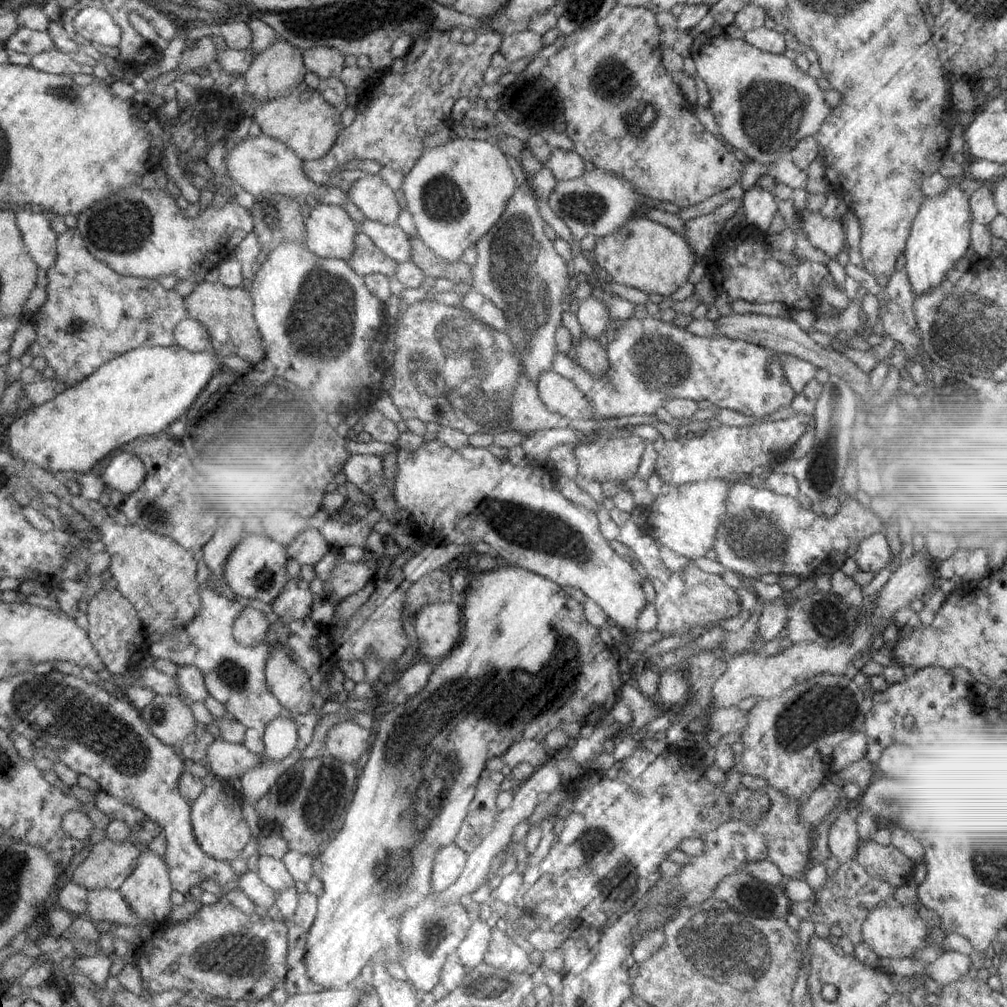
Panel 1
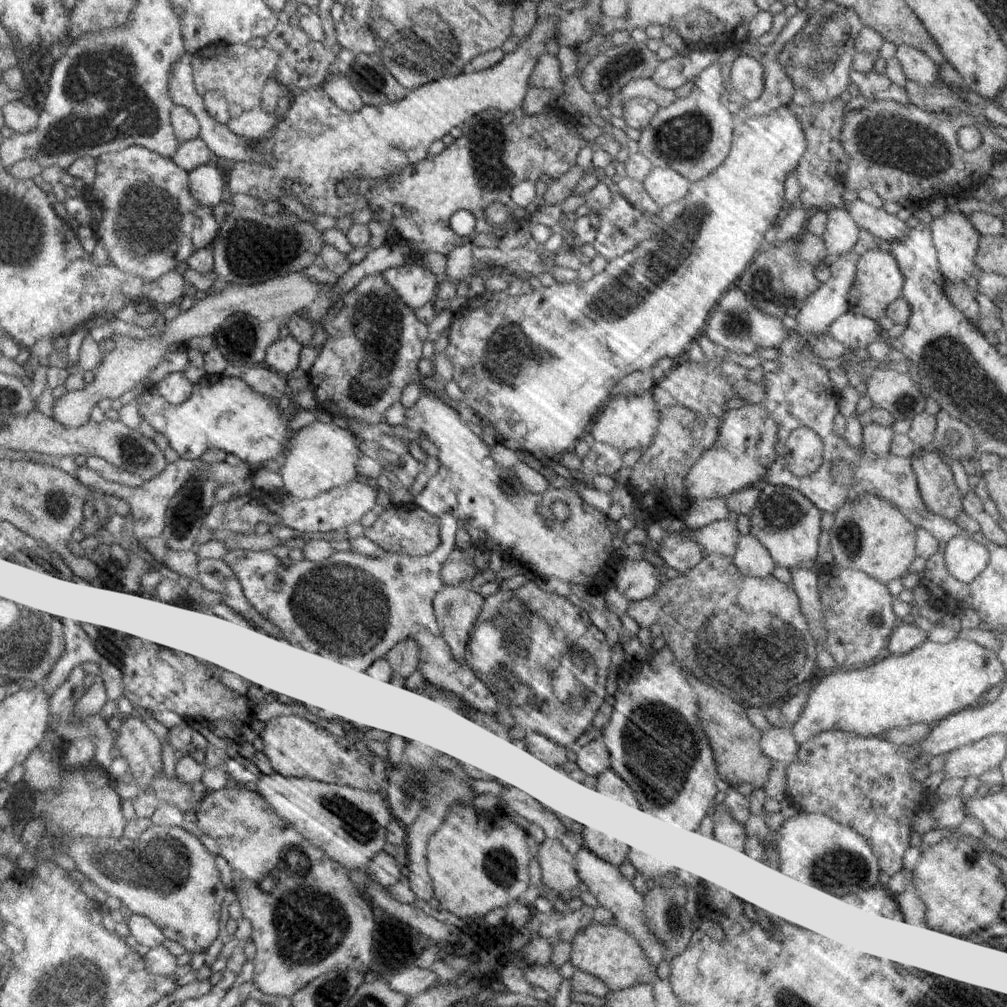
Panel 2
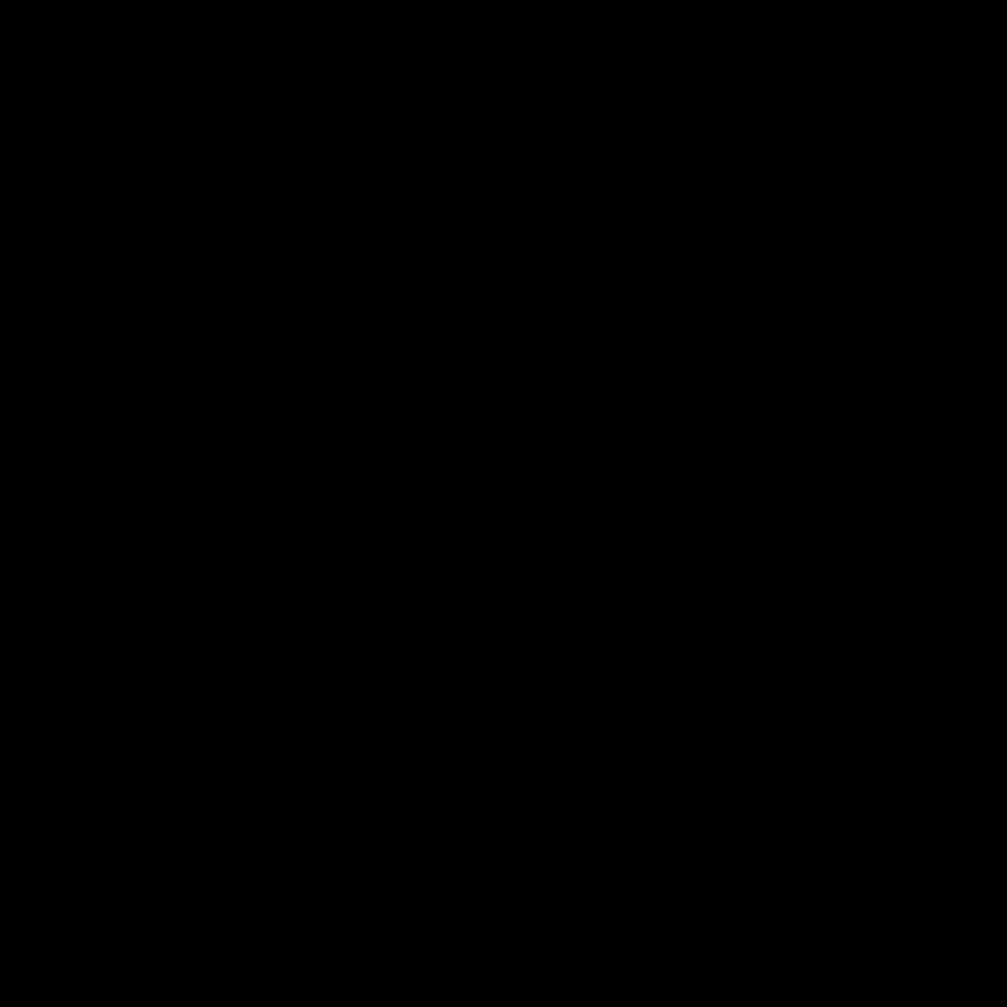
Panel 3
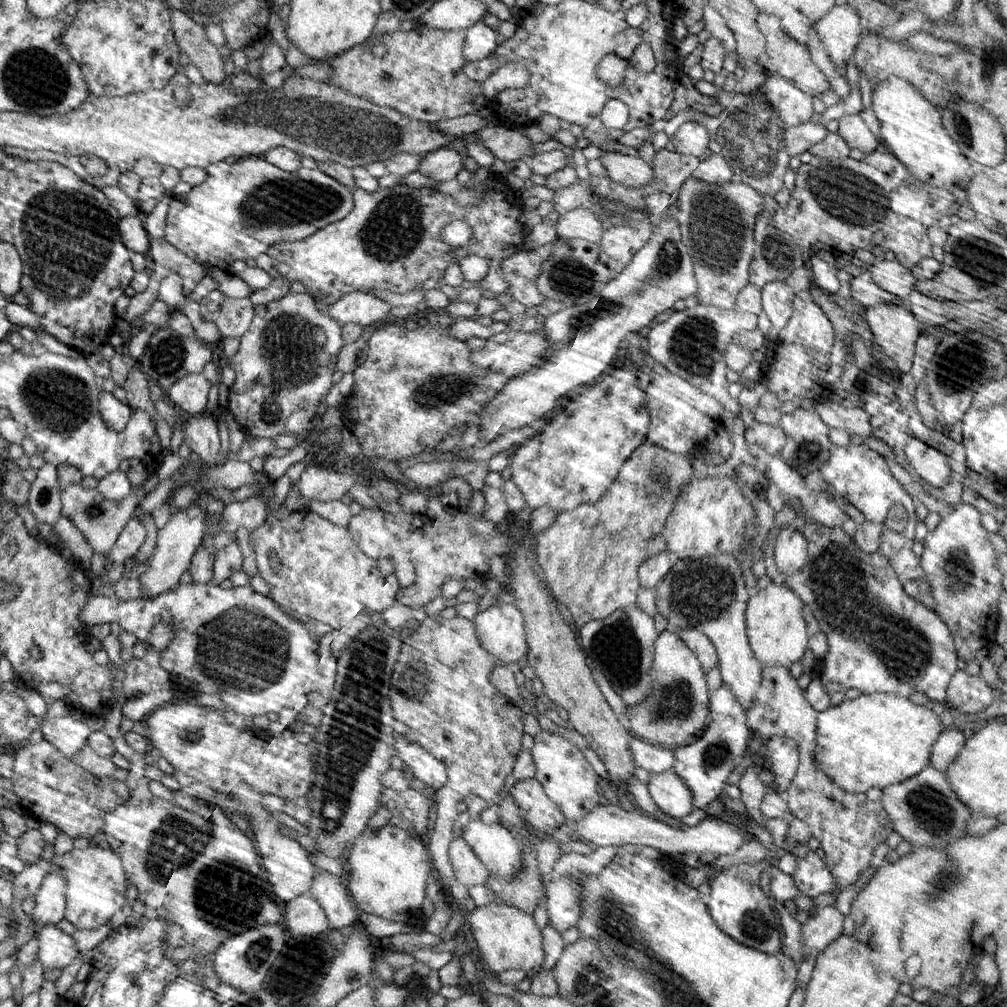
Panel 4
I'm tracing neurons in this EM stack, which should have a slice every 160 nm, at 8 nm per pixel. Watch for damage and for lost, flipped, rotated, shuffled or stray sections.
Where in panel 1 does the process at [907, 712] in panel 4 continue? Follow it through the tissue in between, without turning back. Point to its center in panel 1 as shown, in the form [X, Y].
[144, 390]

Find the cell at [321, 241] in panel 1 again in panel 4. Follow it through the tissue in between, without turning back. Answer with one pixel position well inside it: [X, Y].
[540, 812]

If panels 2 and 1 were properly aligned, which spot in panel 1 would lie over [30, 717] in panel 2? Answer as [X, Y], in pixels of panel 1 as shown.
[933, 225]

